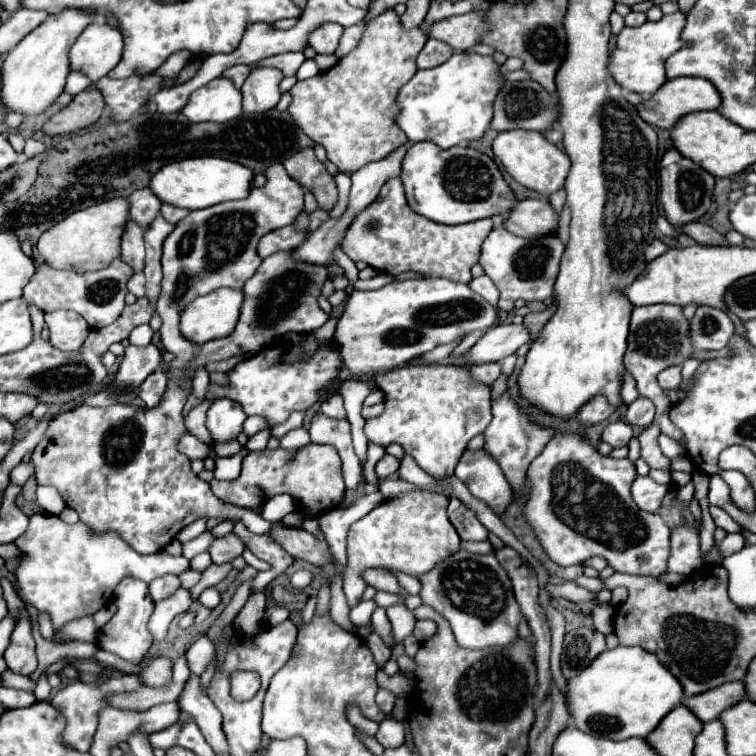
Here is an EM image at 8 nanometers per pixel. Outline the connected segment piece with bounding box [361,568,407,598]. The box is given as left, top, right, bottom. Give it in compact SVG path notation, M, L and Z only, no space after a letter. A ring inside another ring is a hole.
M367 568L363 574L363 580L371 586L375 586L377 590L385 590L385 592L391 592L391 594L397 594L397 596L403 596L407 598L407 592L399 586L397 582L397 576L389 570L379 570L379 568Z

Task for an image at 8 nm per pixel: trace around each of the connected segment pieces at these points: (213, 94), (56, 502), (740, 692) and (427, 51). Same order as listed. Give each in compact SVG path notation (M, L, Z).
M215 78L189 96L181 114L195 124L229 122L241 116L241 92L227 78Z
M38 486L36 496L40 506L49 514L57 515L66 506L59 492L53 487Z
M727 682L723 686L717 686L713 690L695 694L691 698L685 698L681 704L689 708L701 722L715 720L725 708L733 706L745 696L743 682Z
M429 38L425 48L421 50L421 54L417 56L417 66L419 68L435 68L437 64L443 64L451 54L453 54L453 48L449 48L445 42Z

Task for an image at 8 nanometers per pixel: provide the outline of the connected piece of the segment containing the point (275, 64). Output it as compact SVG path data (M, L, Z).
M285 52L285 54L277 54L277 56L269 56L259 60L257 64L251 64L251 68L261 68L261 66L269 66L269 68L277 68L283 72L283 76L295 76L297 68L303 64L305 56L303 52Z

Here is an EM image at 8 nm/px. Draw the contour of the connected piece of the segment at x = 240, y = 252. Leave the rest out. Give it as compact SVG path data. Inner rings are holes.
M273 164L265 172L265 186L251 188L245 200L221 202L217 206L189 212L175 230L163 242L163 282L161 296L155 306L155 314L161 318L161 340L167 352L175 358L169 362L169 372L173 376L187 378L189 366L197 356L199 344L187 340L179 330L181 310L193 302L197 296L209 294L221 286L243 288L243 284L255 274L261 258L257 256L257 242L271 230L287 226L303 210L303 188L297 186L283 164ZM299 190L299 192L295 192ZM295 202L299 208L295 208Z

